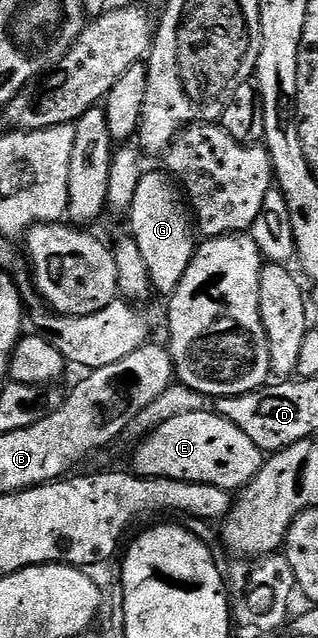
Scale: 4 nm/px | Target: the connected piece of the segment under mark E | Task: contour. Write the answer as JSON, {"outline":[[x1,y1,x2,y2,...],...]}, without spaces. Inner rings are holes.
{"outline":[[212,409,203,411,202,413,182,413,182,417,170,417,170,421,159,423,156,427,152,428,147,435,139,440,139,443,140,448,137,449,136,456,132,459,131,470,135,474,143,475,145,479,173,479,174,481,186,481,187,483,205,483,206,485,221,487,233,493,247,487,249,481,264,468,266,462,265,452,260,451,258,445,254,445,254,441,250,441,250,437,246,437,246,433,242,433,242,429,238,429,238,425,226,421,226,417,217,415,215,410]]}

